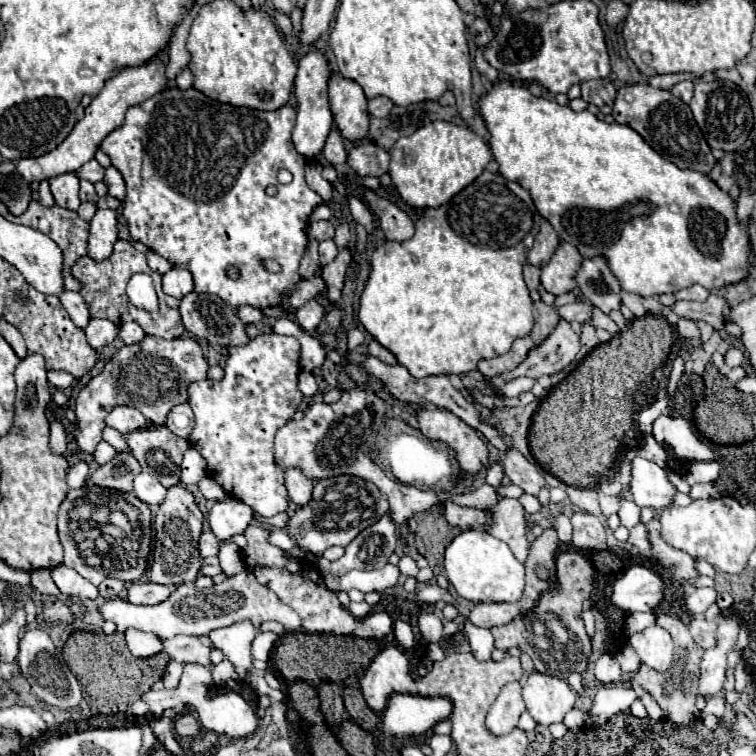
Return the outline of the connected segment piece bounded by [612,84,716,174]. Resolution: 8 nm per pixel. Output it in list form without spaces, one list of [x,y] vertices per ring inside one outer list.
[[[650,84],[622,86],[618,90],[612,116],[618,124],[626,124],[636,130],[664,160],[676,164],[682,170],[698,170],[702,174],[710,174],[716,164],[704,134],[694,122],[690,106],[674,98],[670,90],[658,90]]]

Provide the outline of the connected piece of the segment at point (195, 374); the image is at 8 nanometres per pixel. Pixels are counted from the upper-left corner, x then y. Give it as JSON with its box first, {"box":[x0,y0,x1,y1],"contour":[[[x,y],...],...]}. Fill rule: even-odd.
{"box":[74,336,210,454],"contour":[[[144,336],[144,340],[138,344],[122,346],[106,362],[104,370],[94,376],[76,396],[74,410],[78,416],[78,430],[74,432],[74,438],[79,449],[93,454],[98,442],[102,440],[106,416],[116,406],[132,406],[156,424],[164,424],[168,412],[176,404],[188,402],[188,386],[192,382],[204,380],[208,368],[210,366],[196,338],[164,340],[156,336]]]}

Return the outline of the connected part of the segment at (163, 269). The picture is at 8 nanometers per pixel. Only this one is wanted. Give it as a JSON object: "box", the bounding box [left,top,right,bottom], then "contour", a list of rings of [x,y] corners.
{"box":[146,250,172,274],"contour":[[[148,250],[146,253],[146,258],[148,265],[152,268],[152,272],[158,272],[158,274],[166,274],[170,268],[172,268],[172,264],[166,260],[166,258],[162,258],[159,254],[152,250]]]}

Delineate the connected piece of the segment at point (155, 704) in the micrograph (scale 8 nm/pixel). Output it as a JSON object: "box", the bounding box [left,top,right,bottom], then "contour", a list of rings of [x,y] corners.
{"box":[142,664,212,716],"contour":[[[182,664],[184,676],[180,686],[174,690],[148,690],[142,700],[148,704],[150,712],[160,716],[166,708],[176,708],[182,712],[186,706],[198,706],[206,698],[212,684],[212,674],[202,664]]]}

